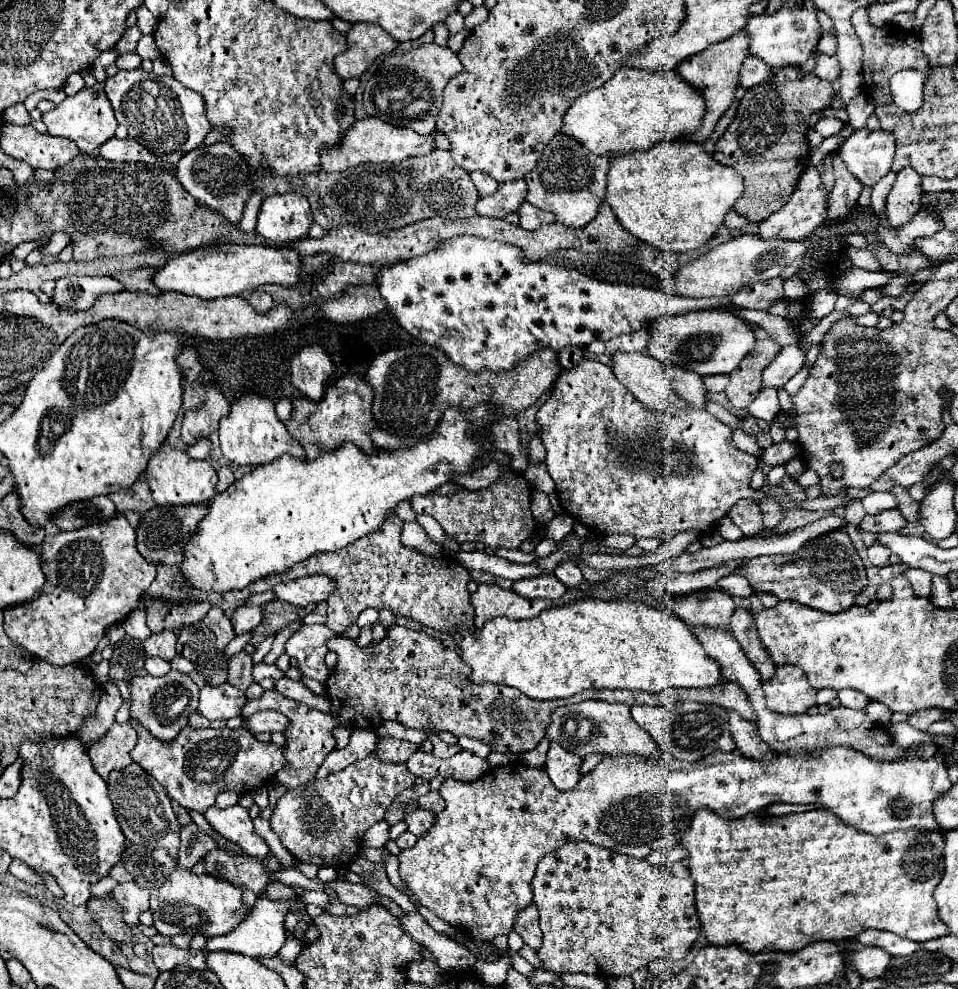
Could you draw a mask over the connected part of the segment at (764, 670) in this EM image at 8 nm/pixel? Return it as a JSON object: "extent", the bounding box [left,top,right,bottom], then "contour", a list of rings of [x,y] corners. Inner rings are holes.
{"extent":[731,611,775,681],"contour":[[[735,611],[731,617],[731,633],[735,641],[745,651],[747,659],[755,665],[755,669],[761,675],[761,681],[769,681],[775,675],[775,665],[771,665],[771,657],[763,653],[763,647],[759,645],[759,637],[755,635],[753,617],[749,611]]]}

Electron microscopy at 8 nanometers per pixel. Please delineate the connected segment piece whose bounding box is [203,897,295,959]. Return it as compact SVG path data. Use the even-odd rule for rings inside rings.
M259 897L247 913L247 917L227 935L221 937L211 937L207 939L203 953L213 953L213 951L229 951L229 953L241 953L247 957L275 957L277 951L285 945L285 931L283 931L283 921L285 915L295 907L295 901L271 901L267 897Z

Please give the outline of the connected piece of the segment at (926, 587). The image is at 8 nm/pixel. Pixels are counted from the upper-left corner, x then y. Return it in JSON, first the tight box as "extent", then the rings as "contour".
{"extent":[905,569,933,597],"contour":[[[913,569],[913,573],[905,573],[905,577],[909,577],[909,581],[911,581],[911,585],[919,597],[929,597],[931,583],[933,583],[931,573],[923,573],[921,569]]]}

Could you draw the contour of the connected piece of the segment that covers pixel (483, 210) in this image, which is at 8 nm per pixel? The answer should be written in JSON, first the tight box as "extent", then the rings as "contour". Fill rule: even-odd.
{"extent":[475,179,527,217],"contour":[[[523,179],[499,183],[497,193],[489,197],[479,197],[475,205],[477,215],[505,217],[507,213],[515,213],[515,209],[519,209],[519,205],[525,201],[525,193],[527,193],[527,185]]]}

